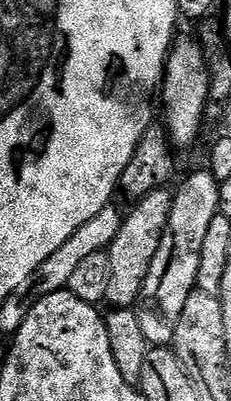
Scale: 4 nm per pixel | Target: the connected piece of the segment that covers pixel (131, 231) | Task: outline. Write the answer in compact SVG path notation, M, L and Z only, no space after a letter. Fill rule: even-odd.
M167 187L156 188L146 198L135 201L132 208L121 219L120 229L114 242L106 249L109 262L109 278L106 282L104 299L113 309L132 308L140 296L142 282L146 282L146 274L150 274L150 262L154 262L154 254L158 250L158 242L170 218L172 192Z

